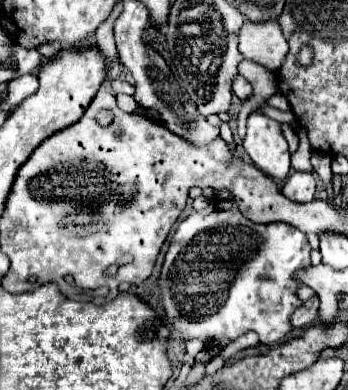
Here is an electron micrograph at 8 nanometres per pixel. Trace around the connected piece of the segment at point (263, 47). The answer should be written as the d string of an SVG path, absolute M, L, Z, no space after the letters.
M244 19L240 29L240 53L270 71L278 71L288 53L288 43L276 19L250 21Z

